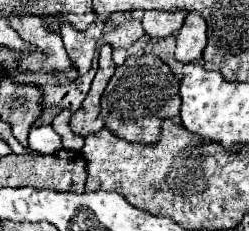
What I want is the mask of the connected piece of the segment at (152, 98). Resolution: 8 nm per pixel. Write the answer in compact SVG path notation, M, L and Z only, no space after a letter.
M131 55L119 65L109 79L109 85L101 99L101 115L105 127L121 139L131 143L155 143L159 139L161 121L181 121L179 107L181 97L177 93L179 77L155 55Z

